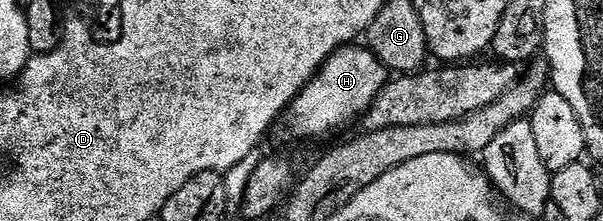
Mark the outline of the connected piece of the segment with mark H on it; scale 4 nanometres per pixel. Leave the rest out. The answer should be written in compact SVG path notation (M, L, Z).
M346 46L332 52L325 64L303 86L303 90L283 113L283 125L297 140L308 136L325 136L345 128L353 119L364 117L387 82L383 62L368 46Z

